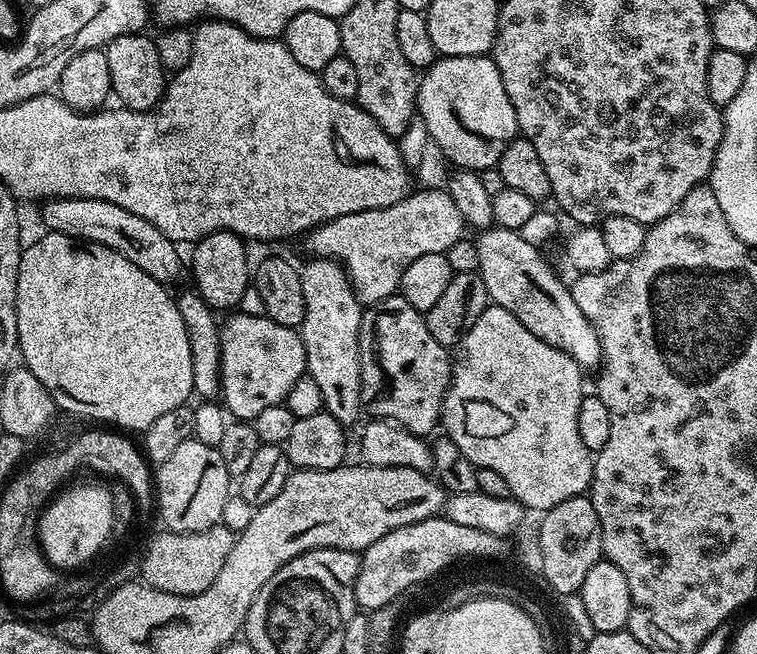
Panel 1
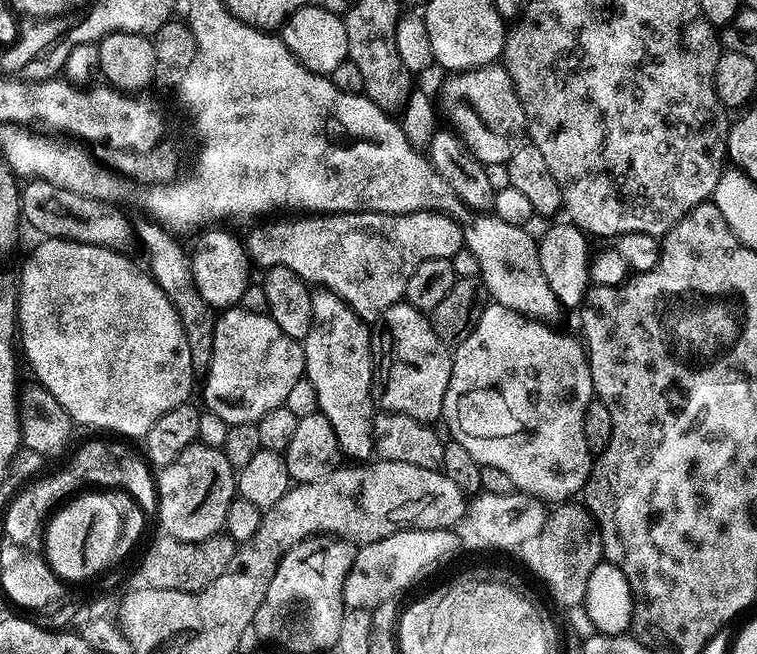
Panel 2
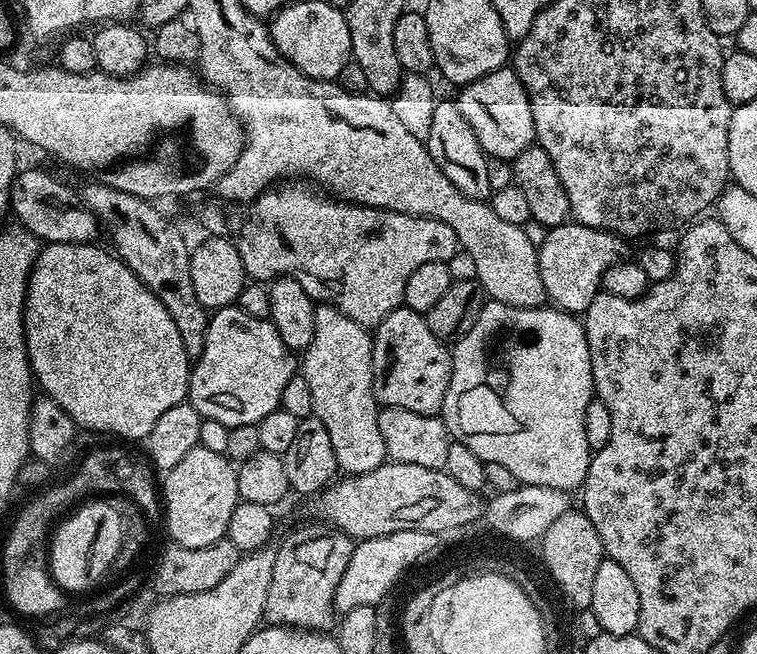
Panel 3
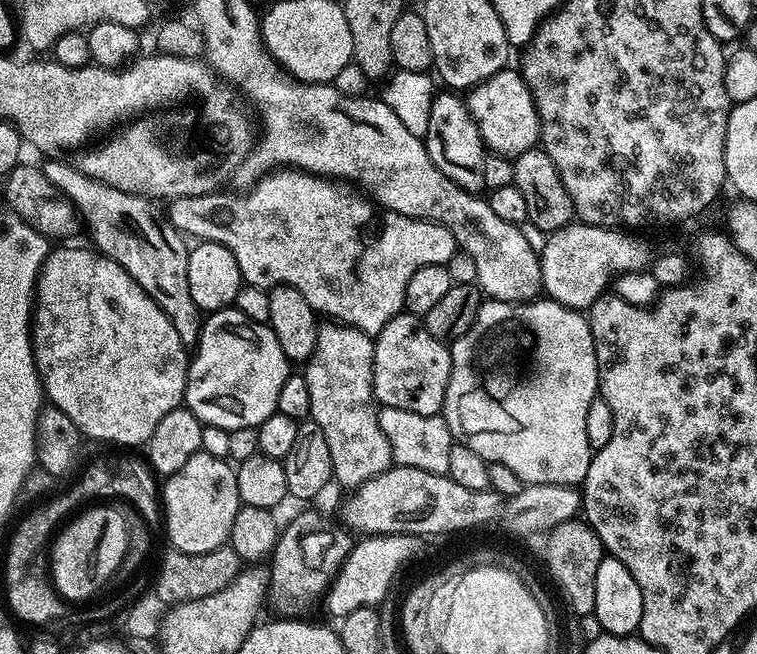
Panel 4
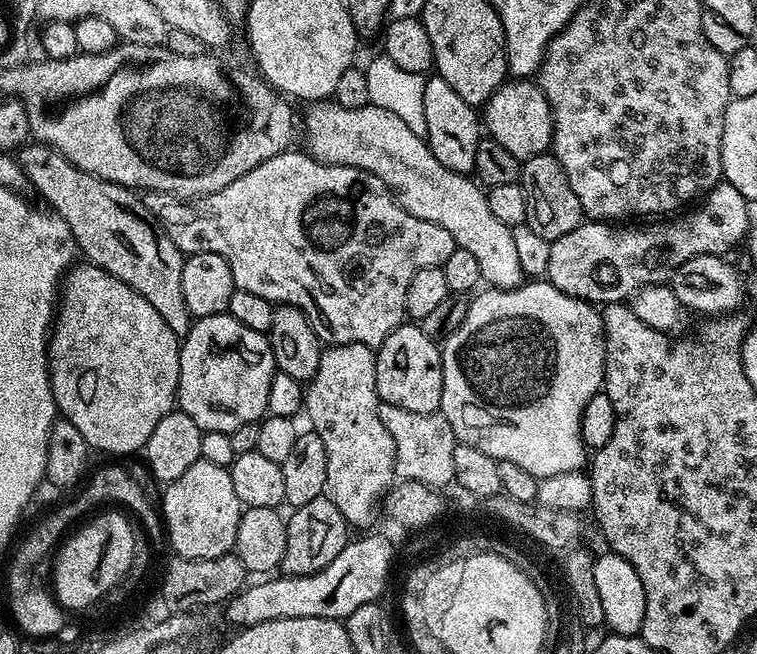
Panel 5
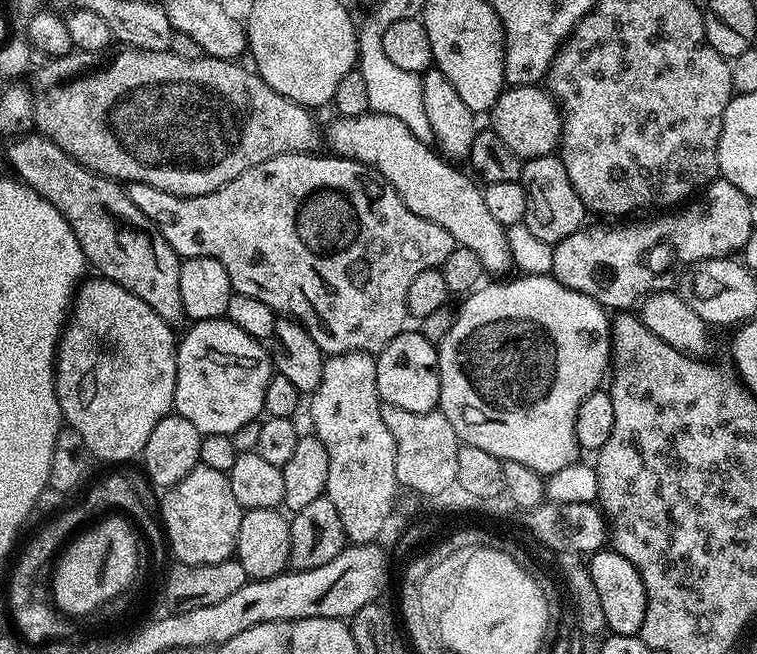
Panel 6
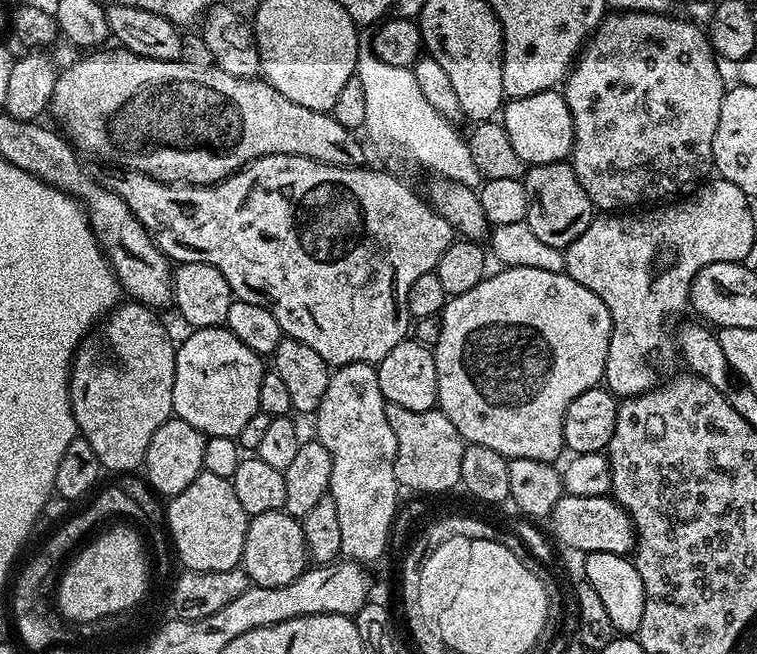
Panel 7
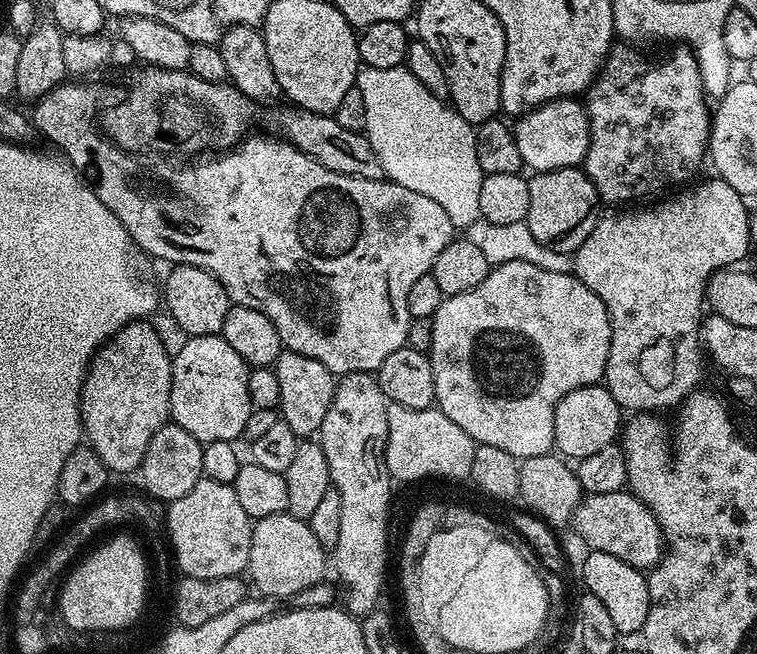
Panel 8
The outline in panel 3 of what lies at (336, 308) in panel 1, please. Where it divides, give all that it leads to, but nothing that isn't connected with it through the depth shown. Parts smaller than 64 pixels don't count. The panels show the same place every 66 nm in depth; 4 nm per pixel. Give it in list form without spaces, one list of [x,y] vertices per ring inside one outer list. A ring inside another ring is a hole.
[[[324,302],[314,314],[314,338],[302,353],[302,374],[306,382],[310,382],[310,394],[314,394],[312,411],[315,419],[320,420],[330,433],[330,446],[334,446],[337,469],[350,476],[366,474],[386,460],[376,417],[378,405],[372,391],[372,337],[373,333],[365,325],[354,322],[346,314]]]

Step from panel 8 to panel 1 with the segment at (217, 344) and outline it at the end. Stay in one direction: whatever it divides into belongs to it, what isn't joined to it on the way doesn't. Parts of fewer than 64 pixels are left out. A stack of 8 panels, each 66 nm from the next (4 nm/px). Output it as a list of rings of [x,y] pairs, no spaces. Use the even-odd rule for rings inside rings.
[[[232,315],[220,330],[220,396],[235,419],[251,422],[266,406],[283,404],[290,386],[306,375],[306,350],[297,329],[278,326],[269,316]]]

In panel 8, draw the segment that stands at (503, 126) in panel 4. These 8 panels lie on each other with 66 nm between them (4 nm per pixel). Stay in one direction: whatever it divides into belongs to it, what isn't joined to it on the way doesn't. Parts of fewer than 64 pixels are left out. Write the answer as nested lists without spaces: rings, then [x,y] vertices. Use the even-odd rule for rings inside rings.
[[[576,98],[551,100],[538,105],[515,121],[514,131],[524,168],[532,168],[533,173],[583,165],[592,141],[587,107]]]

